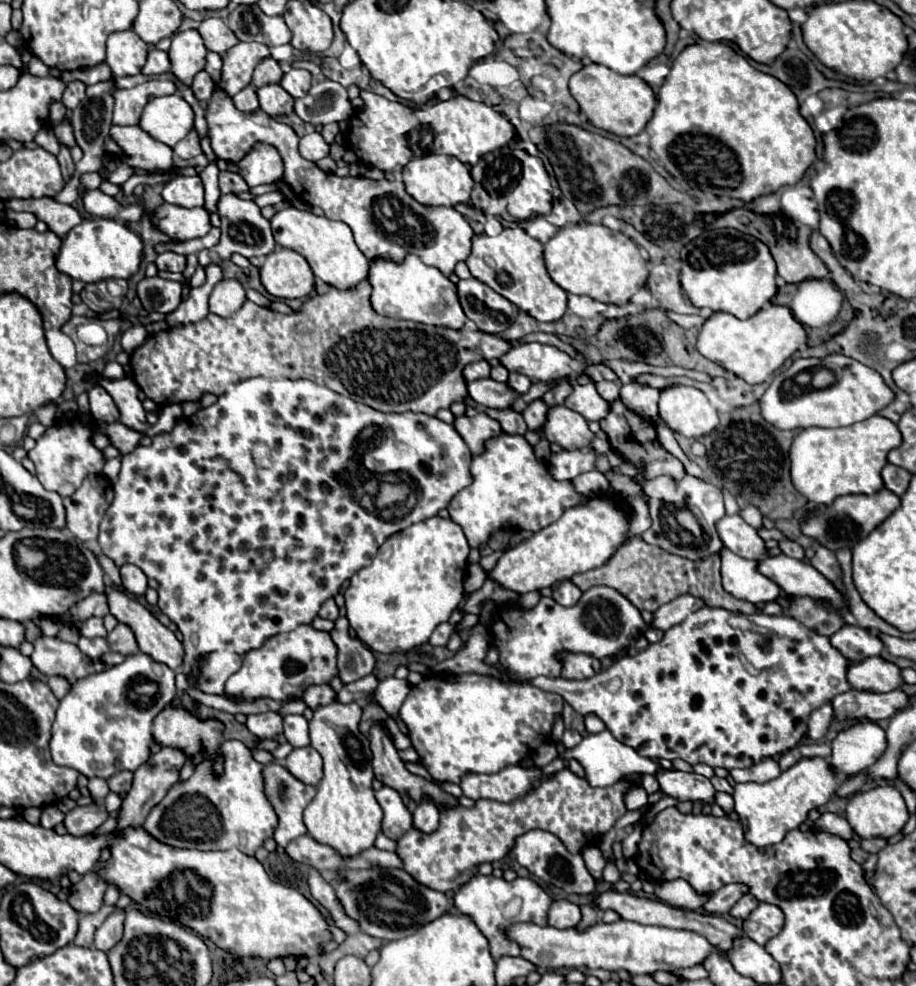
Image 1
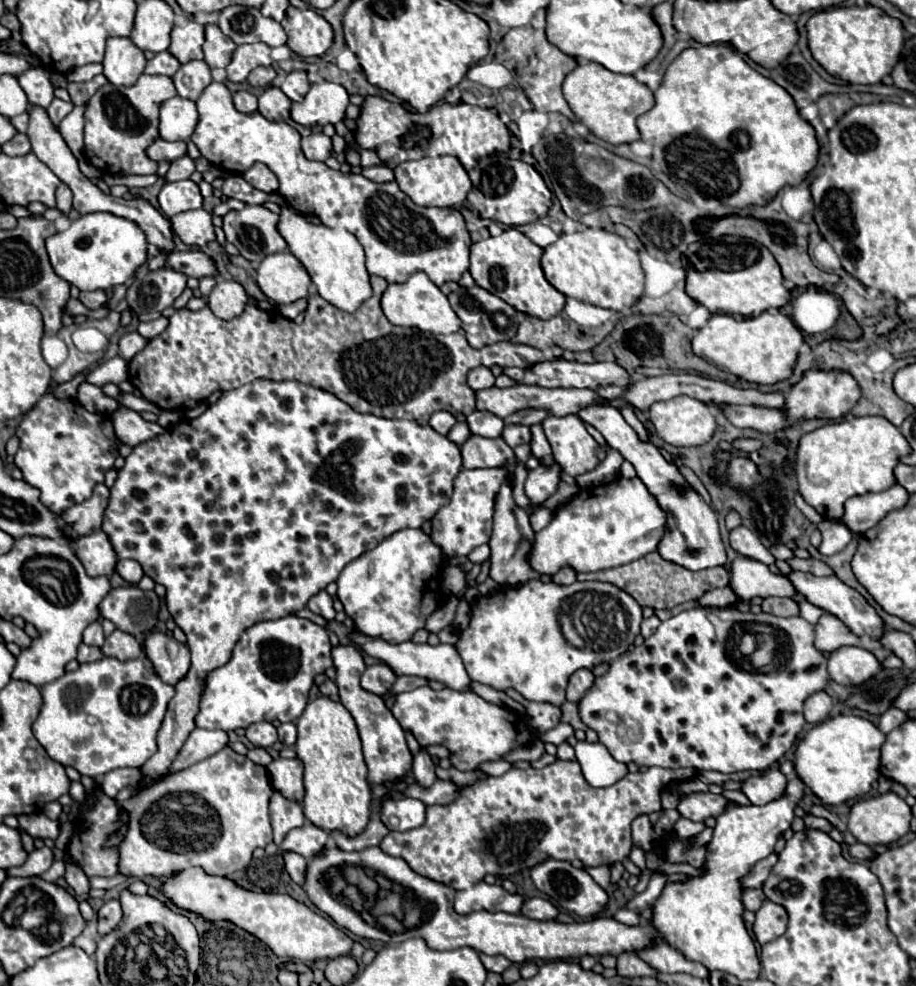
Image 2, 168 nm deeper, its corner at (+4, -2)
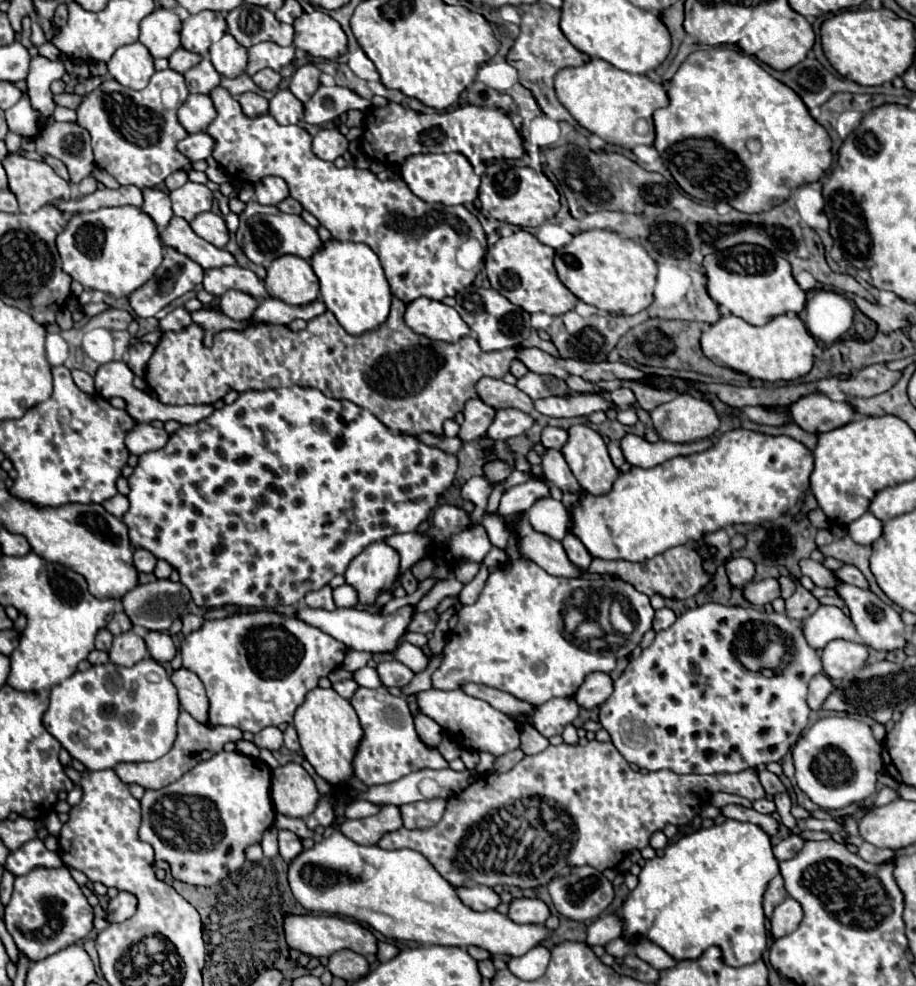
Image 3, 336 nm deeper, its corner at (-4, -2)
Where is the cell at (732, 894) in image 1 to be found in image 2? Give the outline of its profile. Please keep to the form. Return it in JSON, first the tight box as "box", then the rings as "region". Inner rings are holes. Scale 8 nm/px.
{"box":[743,851,779,889],"region":[[[773,851],[773,853],[767,855],[765,859],[761,859],[761,861],[751,869],[751,873],[745,875],[745,879],[743,879],[743,887],[753,887],[753,889],[761,887],[761,885],[765,883],[765,879],[769,877],[771,867],[777,863],[777,857],[779,857],[779,855]]]}

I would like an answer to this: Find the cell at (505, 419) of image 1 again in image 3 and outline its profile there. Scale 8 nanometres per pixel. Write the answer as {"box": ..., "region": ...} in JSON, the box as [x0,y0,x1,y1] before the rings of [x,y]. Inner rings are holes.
{"box":[541,427,567,449],"region":[[[545,427],[541,431],[541,443],[543,447],[555,447],[555,449],[561,449],[567,441],[567,431],[565,429],[559,429],[559,427]]]}

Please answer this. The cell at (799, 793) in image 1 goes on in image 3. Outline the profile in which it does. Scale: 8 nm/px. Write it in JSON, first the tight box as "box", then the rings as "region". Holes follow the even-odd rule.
{"box":[621,819,779,967],"region":[[[727,819],[721,825],[701,829],[683,837],[675,845],[667,845],[663,857],[655,857],[645,863],[639,873],[639,885],[627,897],[621,907],[623,917],[623,937],[633,939],[637,935],[647,935],[653,943],[663,947],[675,959],[701,957],[709,945],[721,949],[721,961],[733,967],[753,965],[763,957],[767,947],[765,915],[763,915],[763,893],[767,883],[779,873],[779,863],[773,857],[773,845],[769,833],[753,823],[743,823]]]}

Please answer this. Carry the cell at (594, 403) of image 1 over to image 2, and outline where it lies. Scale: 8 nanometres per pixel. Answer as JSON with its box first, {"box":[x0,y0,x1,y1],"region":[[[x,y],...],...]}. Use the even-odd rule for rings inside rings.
{"box":[577,405,727,571],"region":[[[593,405],[589,409],[581,409],[581,413],[577,413],[577,415],[583,421],[591,423],[605,437],[609,447],[621,451],[621,455],[633,463],[637,477],[641,477],[641,481],[647,485],[647,489],[657,497],[659,505],[667,511],[669,533],[663,537],[661,545],[657,547],[661,557],[665,557],[667,561],[673,561],[685,569],[691,569],[691,571],[725,565],[727,553],[725,553],[725,545],[719,535],[717,513],[687,483],[687,479],[679,473],[679,469],[671,463],[667,463],[653,443],[639,439],[639,435],[629,427],[629,423],[623,419],[623,415],[617,409],[609,409],[609,405]]]}

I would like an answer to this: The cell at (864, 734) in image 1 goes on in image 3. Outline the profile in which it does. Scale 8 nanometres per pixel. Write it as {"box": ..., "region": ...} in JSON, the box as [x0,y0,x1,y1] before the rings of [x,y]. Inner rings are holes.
{"box":[793,717,883,811],"region":[[[825,717],[819,719],[813,727],[809,727],[793,747],[793,763],[795,763],[795,783],[797,787],[821,809],[837,811],[851,803],[859,803],[871,797],[877,791],[877,775],[883,771],[881,761],[883,745],[873,737],[873,731],[867,723],[851,719],[851,717]]]}

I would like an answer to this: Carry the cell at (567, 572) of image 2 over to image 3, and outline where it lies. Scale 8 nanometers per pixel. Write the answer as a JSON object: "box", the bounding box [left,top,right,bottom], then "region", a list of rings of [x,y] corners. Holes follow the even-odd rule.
{"box":[561,531,593,571],"region":[[[567,531],[565,539],[563,539],[561,543],[563,543],[565,551],[567,551],[569,561],[573,561],[573,565],[577,565],[581,571],[587,571],[587,567],[589,567],[589,563],[591,563],[593,557],[591,557],[589,551],[583,547],[583,543],[581,543],[577,537],[573,537],[569,531]]]}

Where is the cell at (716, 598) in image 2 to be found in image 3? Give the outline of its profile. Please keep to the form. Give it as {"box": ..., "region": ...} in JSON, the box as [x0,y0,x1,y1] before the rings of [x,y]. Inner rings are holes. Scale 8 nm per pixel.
{"box":[743,579,779,605],"region":[[[763,579],[759,583],[749,583],[743,587],[743,597],[751,605],[765,605],[779,597],[779,583],[777,579]]]}

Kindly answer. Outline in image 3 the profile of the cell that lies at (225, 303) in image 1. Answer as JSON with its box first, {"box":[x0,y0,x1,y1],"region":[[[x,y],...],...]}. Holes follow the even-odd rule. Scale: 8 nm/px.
{"box":[219,289,259,321],"region":[[[229,289],[225,291],[221,297],[219,297],[219,307],[221,311],[233,319],[233,321],[245,321],[253,315],[253,311],[257,309],[259,301],[249,295],[249,293],[241,293],[241,291],[235,291],[235,289]]]}

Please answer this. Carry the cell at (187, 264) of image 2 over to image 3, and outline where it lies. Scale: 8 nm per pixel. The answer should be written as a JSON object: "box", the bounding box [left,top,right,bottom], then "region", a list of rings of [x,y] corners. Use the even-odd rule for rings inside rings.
{"box":[203,265,267,299],"region":[[[225,265],[221,269],[205,269],[203,287],[213,293],[215,297],[221,297],[229,289],[245,291],[257,299],[267,297],[267,291],[263,289],[257,275],[249,269],[243,269],[239,265]]]}

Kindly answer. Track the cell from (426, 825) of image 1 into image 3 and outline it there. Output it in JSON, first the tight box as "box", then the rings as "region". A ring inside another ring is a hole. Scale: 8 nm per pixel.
{"box":[415,713,443,749],"region":[[[419,713],[415,717],[415,729],[417,729],[417,735],[421,737],[421,741],[425,745],[429,745],[429,749],[437,749],[437,745],[443,739],[443,729],[433,719]]]}

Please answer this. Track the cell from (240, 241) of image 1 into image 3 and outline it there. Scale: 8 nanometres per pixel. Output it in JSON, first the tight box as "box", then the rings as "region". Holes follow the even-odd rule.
{"box":[235,201,323,269],"region":[[[249,201],[245,211],[239,215],[239,229],[237,229],[235,237],[237,237],[237,245],[243,247],[243,253],[253,263],[263,265],[265,269],[271,265],[273,259],[287,255],[287,253],[309,259],[323,245],[317,231],[309,223],[305,223],[301,217],[281,213],[277,207],[261,205],[257,201]]]}

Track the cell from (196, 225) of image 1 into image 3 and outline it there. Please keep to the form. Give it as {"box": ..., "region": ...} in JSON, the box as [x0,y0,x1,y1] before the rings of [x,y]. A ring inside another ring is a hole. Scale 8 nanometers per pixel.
{"box":[189,211,229,247],"region":[[[207,211],[207,213],[197,215],[189,225],[191,225],[191,229],[201,239],[205,239],[207,243],[211,243],[215,247],[225,247],[225,243],[229,241],[229,231],[225,227],[223,217],[215,215],[213,211]]]}

